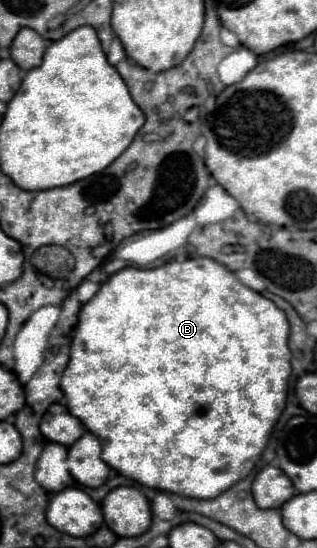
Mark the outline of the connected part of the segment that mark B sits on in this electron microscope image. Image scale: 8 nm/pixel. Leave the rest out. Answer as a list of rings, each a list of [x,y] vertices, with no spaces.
[[[189,258],[183,262],[169,262],[151,270],[131,266],[123,268],[117,274],[109,276],[109,280],[101,284],[99,292],[83,304],[79,322],[70,336],[70,358],[61,380],[63,403],[75,418],[81,420],[83,426],[87,426],[101,442],[109,444],[109,448],[103,448],[101,454],[105,464],[143,486],[189,498],[217,498],[221,492],[229,490],[235,482],[243,480],[255,468],[255,462],[263,454],[269,434],[279,420],[287,400],[287,384],[291,376],[291,350],[287,346],[289,320],[287,314],[277,308],[273,300],[241,284],[229,268],[215,262],[213,258]]]

